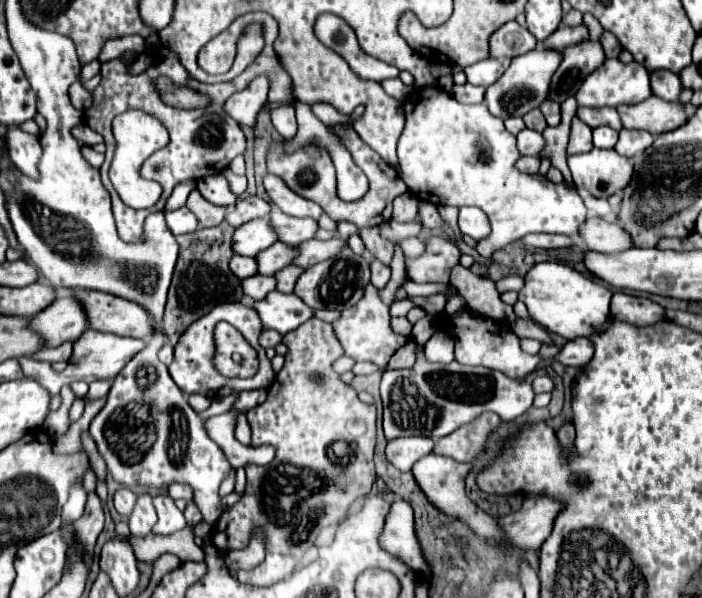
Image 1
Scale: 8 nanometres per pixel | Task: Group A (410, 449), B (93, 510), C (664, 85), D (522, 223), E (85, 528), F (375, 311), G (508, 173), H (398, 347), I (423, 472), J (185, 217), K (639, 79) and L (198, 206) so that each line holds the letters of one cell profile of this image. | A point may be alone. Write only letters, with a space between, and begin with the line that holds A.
A
B E
C
D G
F H
I
J
K
L

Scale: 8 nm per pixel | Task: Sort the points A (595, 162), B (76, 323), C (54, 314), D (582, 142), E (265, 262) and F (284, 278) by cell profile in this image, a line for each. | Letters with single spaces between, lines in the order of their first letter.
A
B C
D
E
F

